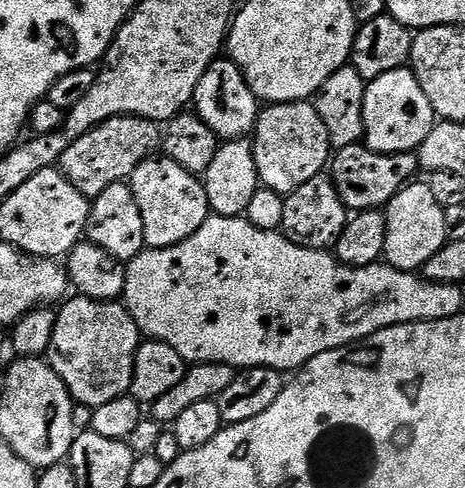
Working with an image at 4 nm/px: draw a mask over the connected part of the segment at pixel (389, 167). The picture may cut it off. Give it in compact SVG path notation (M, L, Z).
M358 144L336 151L327 167L327 174L333 179L339 200L343 200L346 211L381 210L401 189L418 177L419 163L413 152L380 154Z

